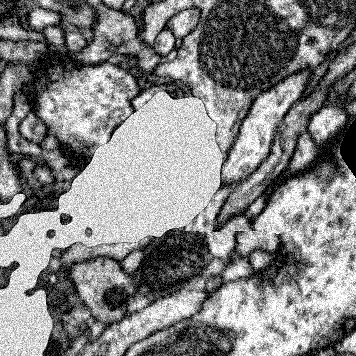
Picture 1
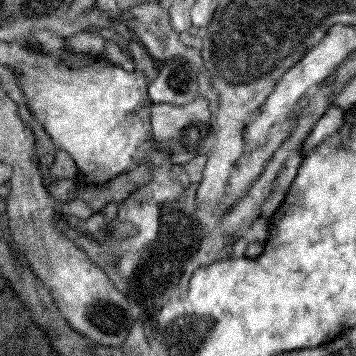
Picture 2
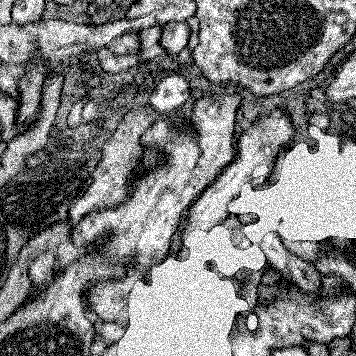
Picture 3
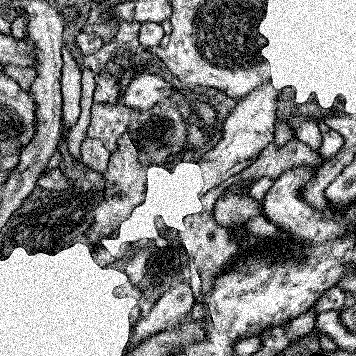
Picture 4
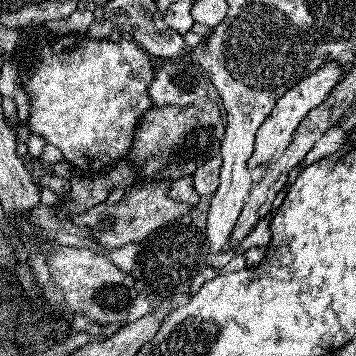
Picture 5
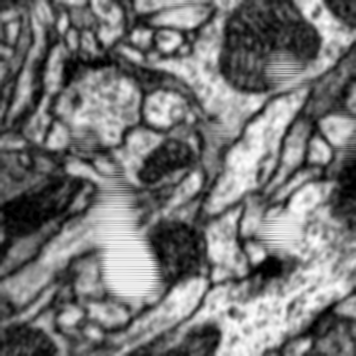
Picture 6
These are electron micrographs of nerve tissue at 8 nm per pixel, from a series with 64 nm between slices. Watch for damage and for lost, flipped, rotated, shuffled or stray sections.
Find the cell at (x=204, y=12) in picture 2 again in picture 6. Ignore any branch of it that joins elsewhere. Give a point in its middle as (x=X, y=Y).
(x=186, y=18)

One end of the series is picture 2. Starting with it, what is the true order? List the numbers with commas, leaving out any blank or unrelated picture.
2, 5, 1, 6, 4, 3

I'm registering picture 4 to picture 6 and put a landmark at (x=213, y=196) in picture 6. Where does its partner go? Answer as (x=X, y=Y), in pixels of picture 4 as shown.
(x=205, y=167)

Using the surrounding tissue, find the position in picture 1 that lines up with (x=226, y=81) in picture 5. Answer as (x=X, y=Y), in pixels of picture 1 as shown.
(x=208, y=85)

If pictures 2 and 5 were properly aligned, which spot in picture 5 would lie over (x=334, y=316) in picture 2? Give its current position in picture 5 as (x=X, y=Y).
(x=337, y=326)

